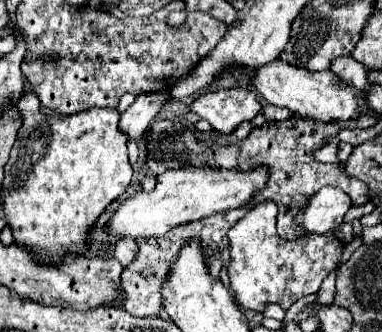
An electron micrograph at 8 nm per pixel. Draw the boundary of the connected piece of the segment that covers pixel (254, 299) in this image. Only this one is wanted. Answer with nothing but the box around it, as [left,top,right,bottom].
[229,201,343,313]

